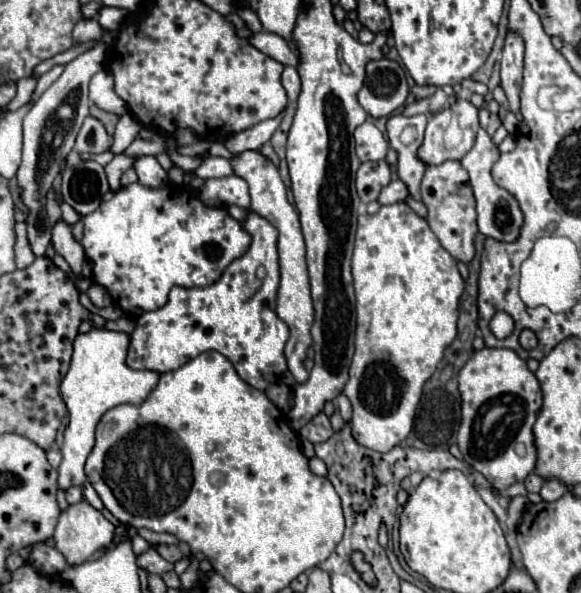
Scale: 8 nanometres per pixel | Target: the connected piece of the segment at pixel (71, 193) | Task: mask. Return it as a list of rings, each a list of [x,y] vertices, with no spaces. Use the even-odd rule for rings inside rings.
[[[85,160],[77,166],[67,168],[67,176],[71,176],[71,180],[75,178],[83,180],[83,182],[63,182],[61,188],[63,200],[69,206],[73,206],[75,212],[81,216],[79,222],[73,226],[73,234],[79,240],[83,234],[83,218],[93,210],[97,210],[103,194],[109,190],[109,182],[103,166],[97,164],[95,160]]]

